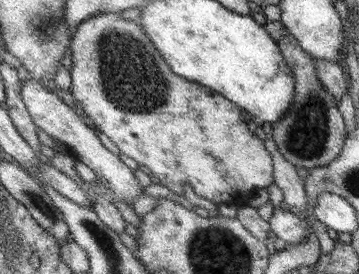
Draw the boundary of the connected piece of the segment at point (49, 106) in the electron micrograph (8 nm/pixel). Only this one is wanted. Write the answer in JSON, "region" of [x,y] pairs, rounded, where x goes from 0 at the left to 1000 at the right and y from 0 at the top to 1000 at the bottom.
{"region":[[[89,288],[61,299],[56,343],[95,453],[123,474],[128,489],[145,496],[150,511],[175,518],[195,562],[212,584],[228,588],[240,606],[248,606],[270,635],[276,657],[301,664],[331,730],[368,755],[373,723],[390,723],[398,712],[396,693],[401,693],[401,682],[373,646],[370,620],[331,569],[304,555],[284,529],[270,478],[234,453],[234,438],[212,416],[209,401],[184,383],[156,339],[117,314],[109,296]]]}

